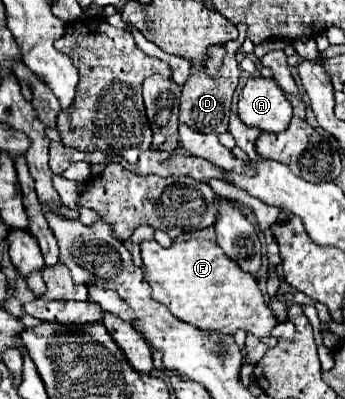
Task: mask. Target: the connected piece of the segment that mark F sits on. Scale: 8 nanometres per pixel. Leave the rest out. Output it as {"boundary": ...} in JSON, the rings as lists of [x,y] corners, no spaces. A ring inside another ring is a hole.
{"boundary":[[[192,239],[192,241],[176,241],[170,249],[160,247],[156,241],[144,241],[142,245],[142,261],[144,261],[144,279],[152,287],[152,297],[168,307],[168,311],[184,323],[190,323],[204,331],[220,331],[226,335],[234,335],[238,329],[252,333],[256,337],[268,337],[274,325],[278,323],[272,309],[266,305],[258,281],[254,275],[242,271],[214,241],[208,239]]]}

